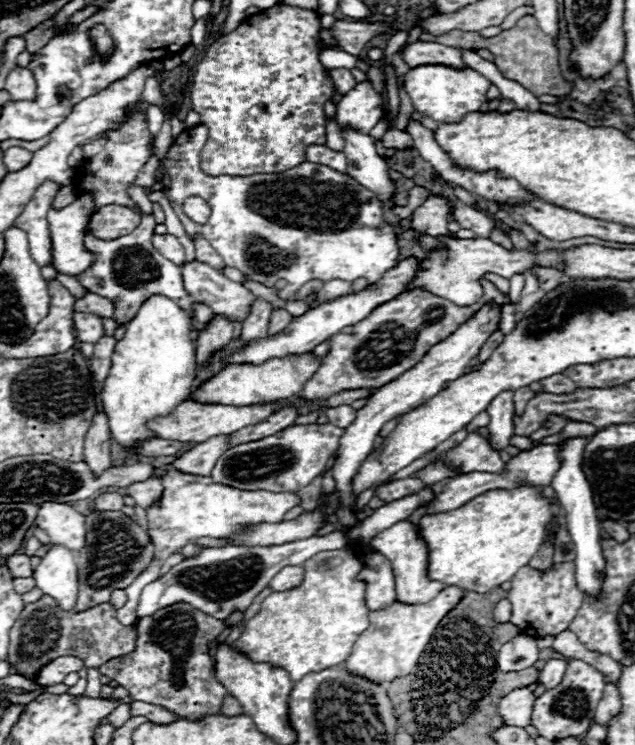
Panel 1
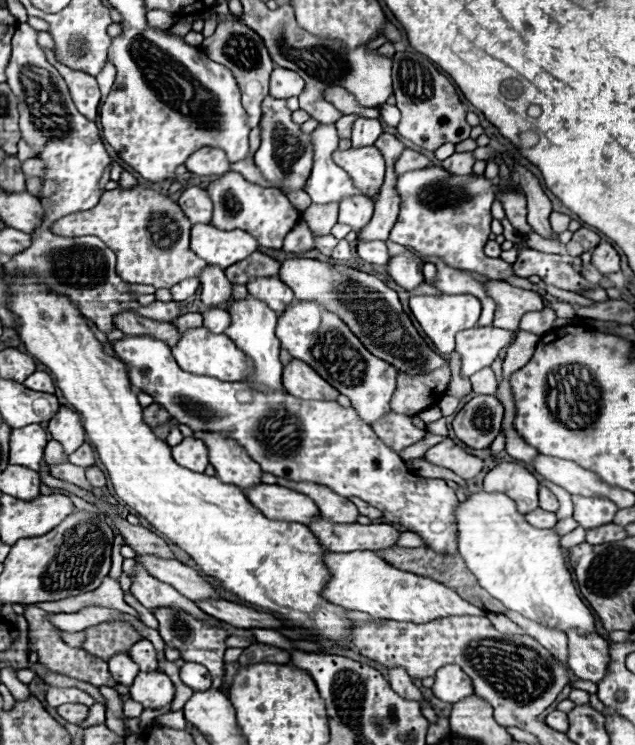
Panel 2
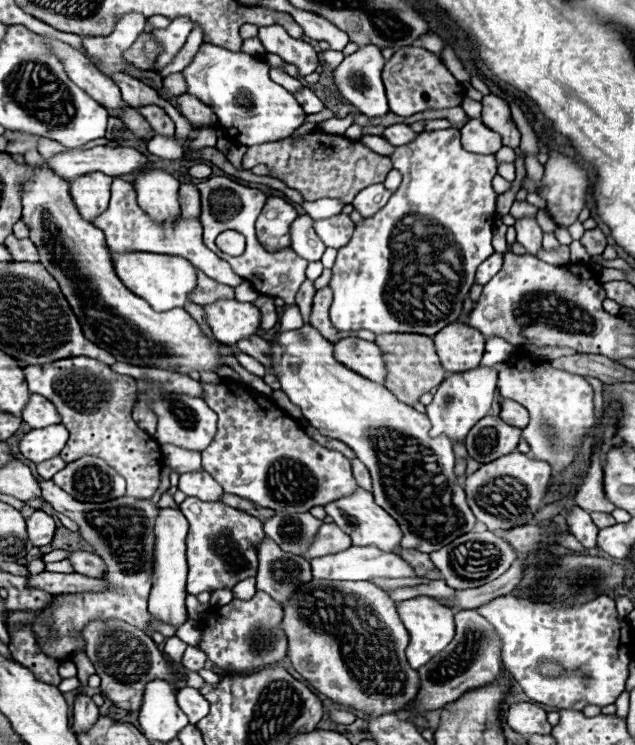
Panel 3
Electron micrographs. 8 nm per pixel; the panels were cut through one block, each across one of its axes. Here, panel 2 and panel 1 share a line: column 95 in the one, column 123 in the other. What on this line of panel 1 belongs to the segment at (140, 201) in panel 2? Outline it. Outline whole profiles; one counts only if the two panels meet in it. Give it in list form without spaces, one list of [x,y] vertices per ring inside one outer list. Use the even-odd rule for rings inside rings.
[[[104,206],[88,222],[88,230],[100,240],[114,240],[130,234],[140,224],[140,214],[126,206]]]

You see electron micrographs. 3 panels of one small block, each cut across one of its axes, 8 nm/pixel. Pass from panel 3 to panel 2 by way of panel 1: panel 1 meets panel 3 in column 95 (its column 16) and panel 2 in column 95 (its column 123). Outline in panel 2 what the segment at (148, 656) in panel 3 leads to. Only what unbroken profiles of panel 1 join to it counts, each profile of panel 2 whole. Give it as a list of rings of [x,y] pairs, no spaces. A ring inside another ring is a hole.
[[[124,620],[90,626],[84,630],[84,634],[86,640],[82,642],[82,648],[102,660],[110,660],[114,654],[126,652],[134,642],[142,638],[142,634]]]

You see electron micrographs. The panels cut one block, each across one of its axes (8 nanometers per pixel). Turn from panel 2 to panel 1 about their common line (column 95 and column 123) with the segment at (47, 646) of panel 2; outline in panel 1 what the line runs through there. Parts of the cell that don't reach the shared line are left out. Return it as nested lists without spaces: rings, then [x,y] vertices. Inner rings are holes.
[[[176,602],[172,606],[166,606],[158,612],[154,612],[148,618],[140,618],[136,624],[136,648],[128,656],[112,658],[106,664],[100,666],[100,672],[108,676],[110,680],[116,680],[120,686],[124,686],[132,700],[142,700],[142,702],[152,702],[156,706],[164,706],[172,710],[174,714],[180,714],[182,718],[198,720],[200,716],[206,714],[220,714],[220,706],[224,696],[228,694],[226,688],[216,680],[212,660],[208,656],[208,644],[220,636],[224,630],[224,622],[218,618],[212,618],[194,606],[186,602]]]

